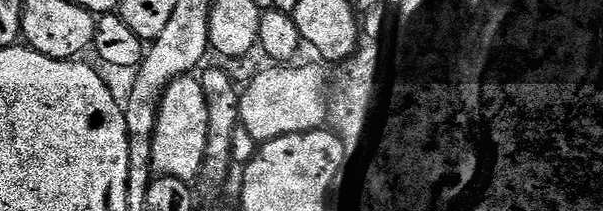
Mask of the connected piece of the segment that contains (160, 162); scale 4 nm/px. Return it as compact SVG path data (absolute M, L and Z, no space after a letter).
M191 74L174 80L159 104L159 117L153 134L152 169L161 176L194 181L194 176L198 177L203 171L208 134L209 110L205 106L202 83Z

